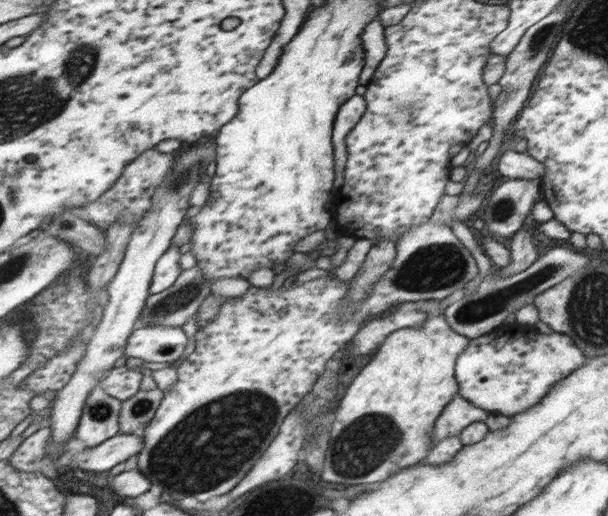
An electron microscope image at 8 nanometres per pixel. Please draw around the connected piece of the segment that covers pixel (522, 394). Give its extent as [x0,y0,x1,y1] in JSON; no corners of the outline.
[455,331,585,417]

